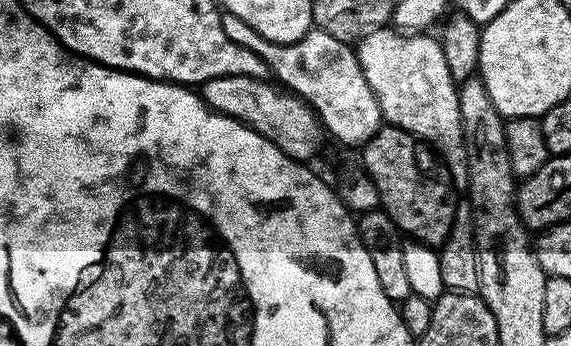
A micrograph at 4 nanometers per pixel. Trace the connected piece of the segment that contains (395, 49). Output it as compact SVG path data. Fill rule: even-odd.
M382 25L367 32L356 44L355 50L359 65L363 69L363 77L367 77L367 85L371 85L379 101L384 122L403 129L428 144L443 160L451 176L452 186L468 188L469 154L465 148L465 138L461 128L461 110L457 96L459 83L451 77L451 69L447 69L447 60L443 58L440 42L434 36L432 39L429 33L406 33L392 26Z

